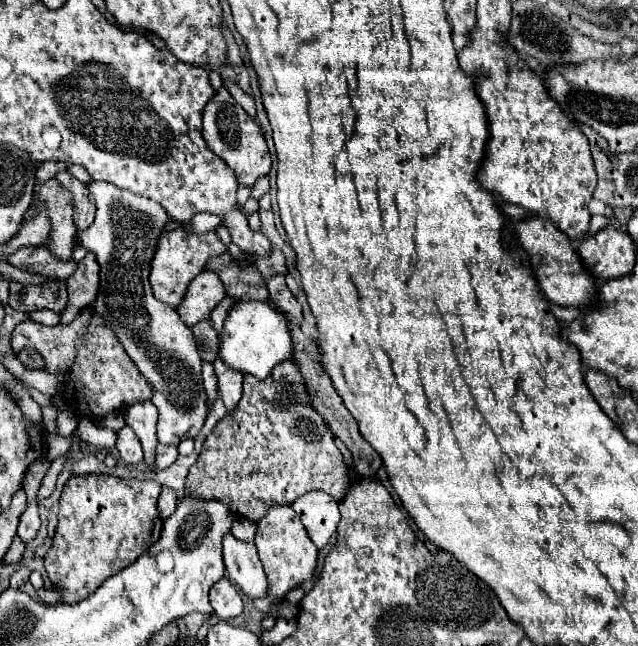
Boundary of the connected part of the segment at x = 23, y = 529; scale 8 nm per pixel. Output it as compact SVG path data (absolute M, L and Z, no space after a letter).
M27 498L27 510L21 514L19 518L19 536L23 542L31 542L37 532L39 532L39 526L41 526L41 520L39 520L39 514L37 514L37 500L35 498Z

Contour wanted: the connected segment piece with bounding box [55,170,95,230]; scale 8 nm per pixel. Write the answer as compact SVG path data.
M67 170L59 172L55 178L57 178L57 182L61 186L71 186L73 210L75 210L73 220L75 220L75 226L79 230L85 230L85 226L89 226L95 220L95 200L89 196L85 184L79 182L77 178L73 178Z

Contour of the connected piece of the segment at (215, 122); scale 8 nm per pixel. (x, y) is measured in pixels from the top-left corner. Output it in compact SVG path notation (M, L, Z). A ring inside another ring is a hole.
M221 86L215 96L209 100L203 112L203 138L207 146L227 162L235 172L237 182L253 186L257 178L267 176L271 170L271 154L267 150L261 126L233 100L233 96Z

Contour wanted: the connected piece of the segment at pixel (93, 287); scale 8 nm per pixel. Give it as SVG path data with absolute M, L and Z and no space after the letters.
M89 252L65 282L69 292L69 304L59 314L59 318L63 320L63 324L69 324L81 308L95 302L99 290L99 264L95 260L95 254Z

